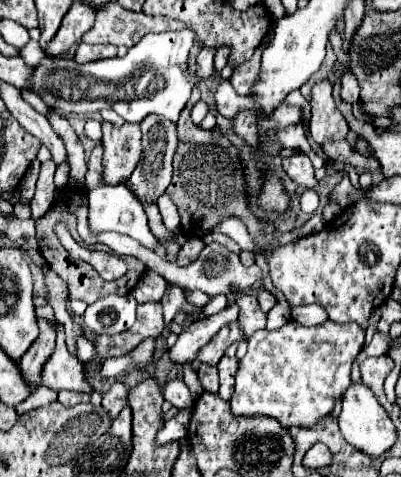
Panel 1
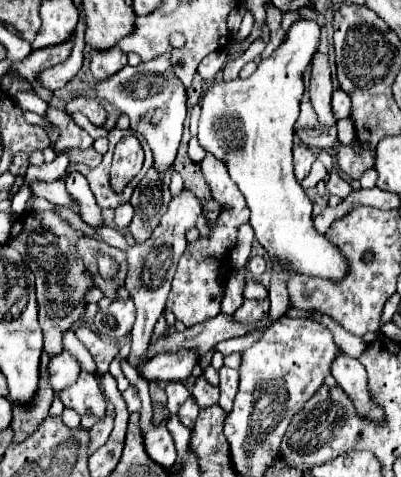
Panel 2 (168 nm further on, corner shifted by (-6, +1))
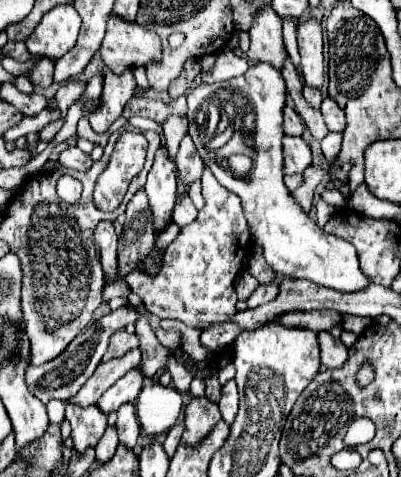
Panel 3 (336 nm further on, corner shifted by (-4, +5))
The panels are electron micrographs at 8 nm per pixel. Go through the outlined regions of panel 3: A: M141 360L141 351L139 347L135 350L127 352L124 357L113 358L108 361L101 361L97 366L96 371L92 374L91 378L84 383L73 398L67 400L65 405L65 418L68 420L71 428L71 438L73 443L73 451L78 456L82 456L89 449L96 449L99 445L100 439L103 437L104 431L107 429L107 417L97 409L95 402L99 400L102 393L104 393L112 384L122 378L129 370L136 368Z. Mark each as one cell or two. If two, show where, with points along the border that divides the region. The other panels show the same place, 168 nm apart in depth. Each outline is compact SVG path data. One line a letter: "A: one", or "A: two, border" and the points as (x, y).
A: two, border (67, 404), (75, 404), (81, 408), (94, 405)

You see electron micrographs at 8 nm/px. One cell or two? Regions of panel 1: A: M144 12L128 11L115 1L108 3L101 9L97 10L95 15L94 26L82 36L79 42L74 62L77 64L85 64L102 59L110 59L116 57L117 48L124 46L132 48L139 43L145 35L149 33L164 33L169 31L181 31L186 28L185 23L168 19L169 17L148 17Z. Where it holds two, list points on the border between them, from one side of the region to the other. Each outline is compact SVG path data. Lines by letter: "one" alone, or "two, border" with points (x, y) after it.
A: two, border (81, 42), (108, 43), (117, 47)

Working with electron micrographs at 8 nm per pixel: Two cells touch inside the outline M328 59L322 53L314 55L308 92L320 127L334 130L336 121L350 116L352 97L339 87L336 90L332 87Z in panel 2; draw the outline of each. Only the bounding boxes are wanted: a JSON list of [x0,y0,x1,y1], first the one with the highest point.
[[308,53,337,130],[332,87,352,121]]

